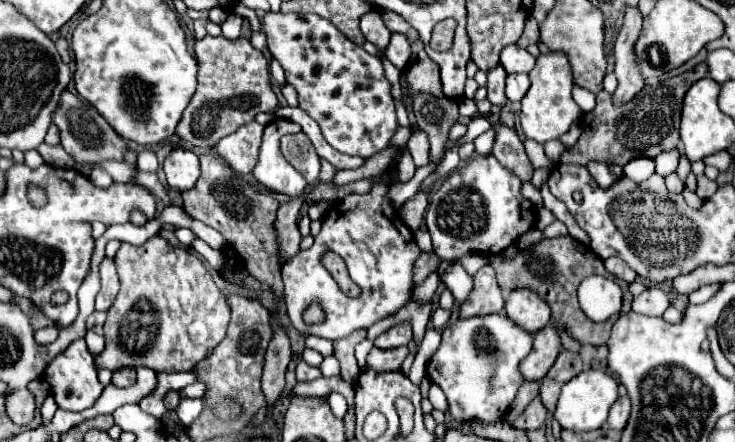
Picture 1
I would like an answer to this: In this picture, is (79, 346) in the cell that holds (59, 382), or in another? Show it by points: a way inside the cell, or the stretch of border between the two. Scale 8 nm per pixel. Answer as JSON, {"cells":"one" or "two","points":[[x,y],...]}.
{"cells":"one","points":[[65,382]]}

